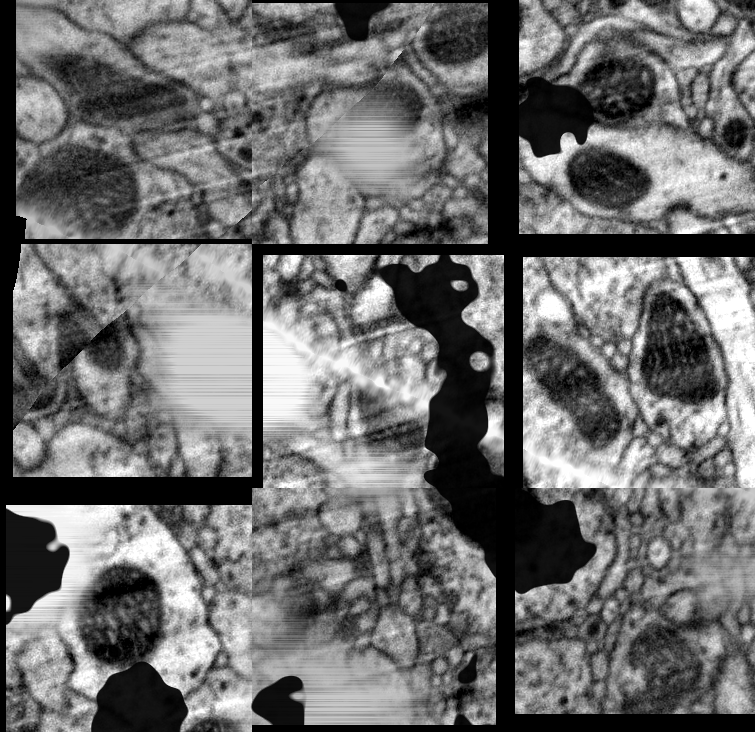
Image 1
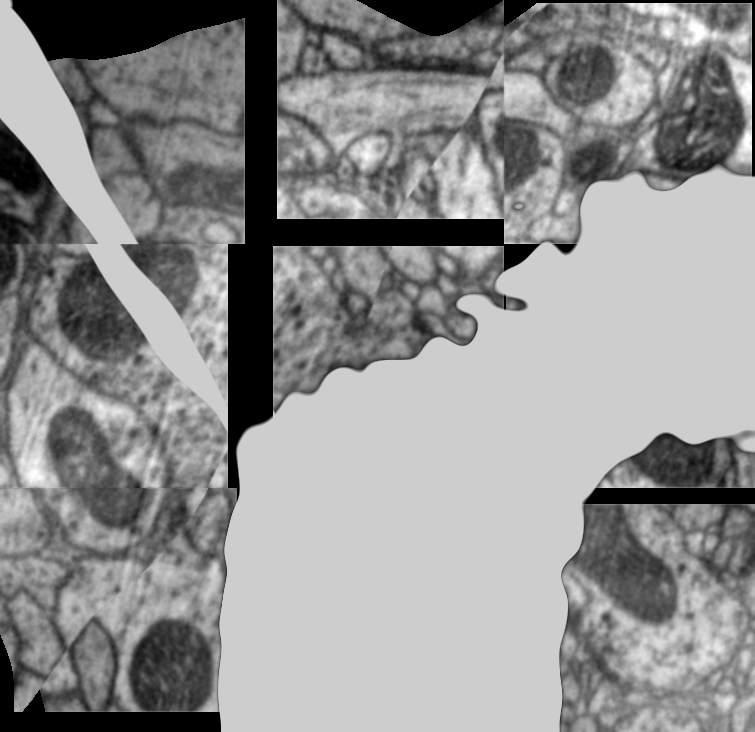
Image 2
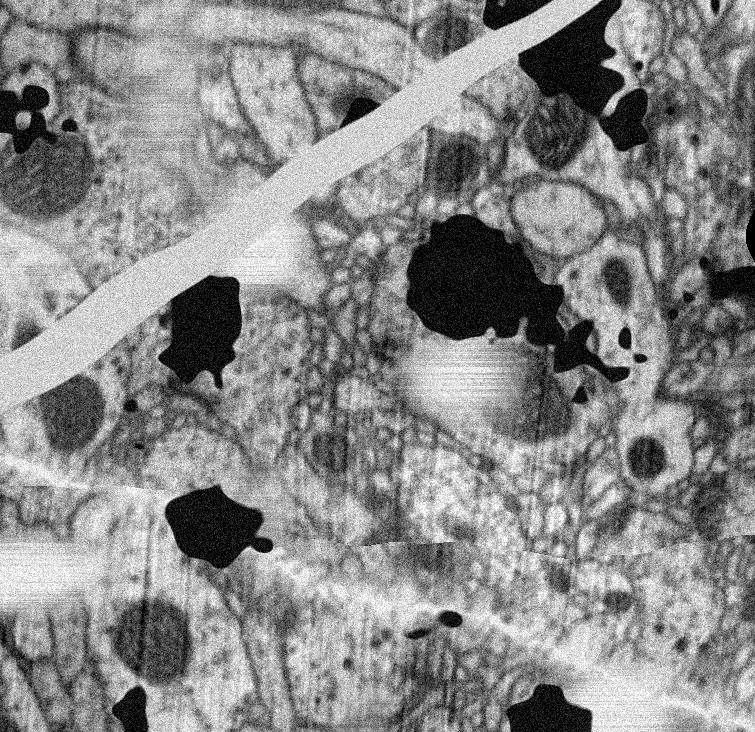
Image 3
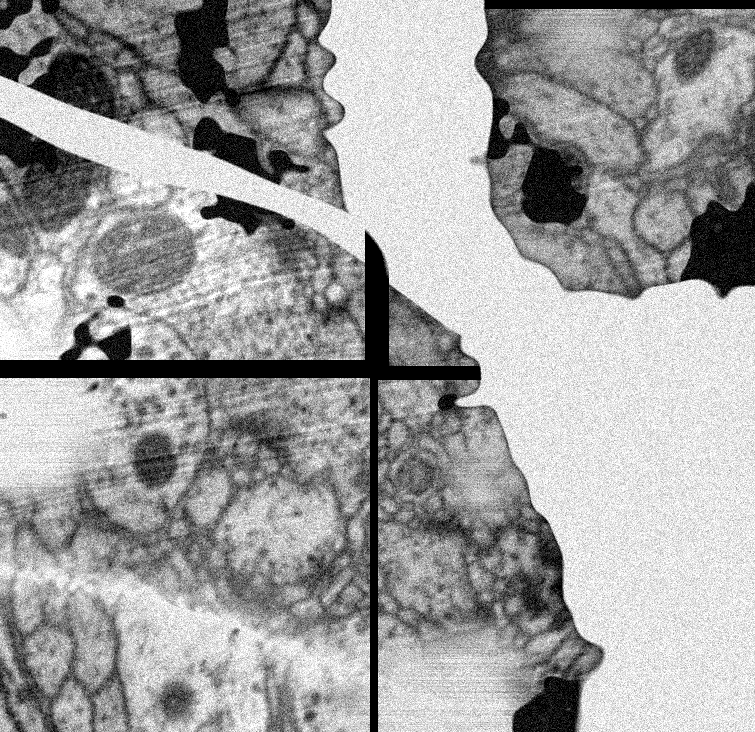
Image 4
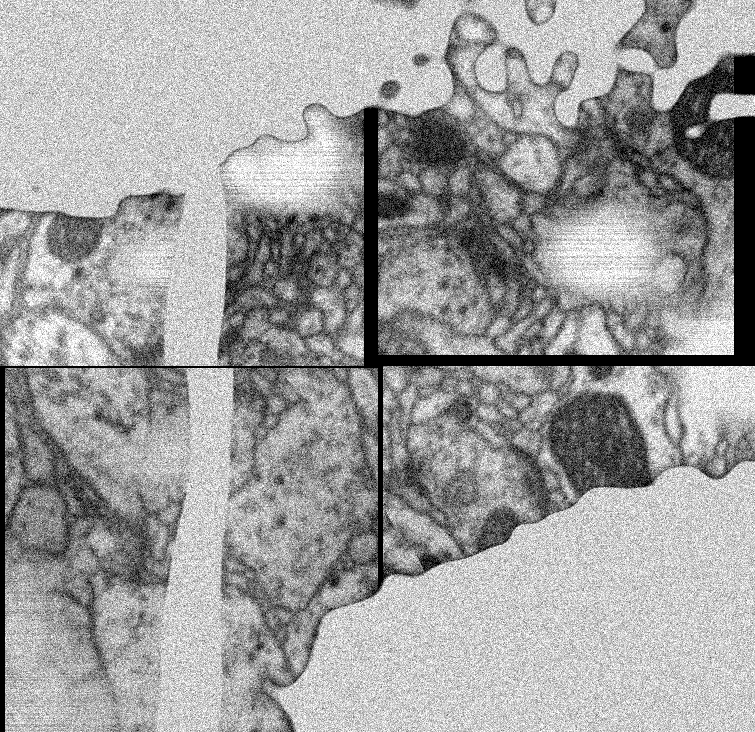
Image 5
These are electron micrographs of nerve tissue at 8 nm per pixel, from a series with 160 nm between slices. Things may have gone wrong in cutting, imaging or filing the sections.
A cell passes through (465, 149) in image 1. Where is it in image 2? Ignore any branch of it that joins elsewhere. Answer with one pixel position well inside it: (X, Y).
(712, 126)

